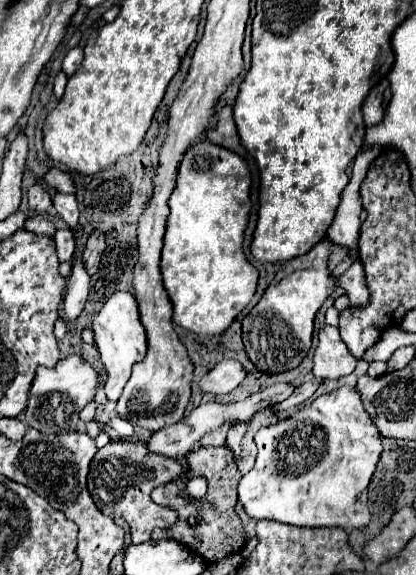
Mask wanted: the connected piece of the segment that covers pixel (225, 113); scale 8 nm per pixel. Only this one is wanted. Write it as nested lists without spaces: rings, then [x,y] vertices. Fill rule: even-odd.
[[[225,105],[219,109],[217,113],[217,127],[207,131],[207,139],[211,143],[217,143],[217,145],[223,145],[225,149],[231,149],[239,155],[245,155],[245,149],[239,141],[239,135],[237,135],[237,129],[235,129],[235,121],[233,121],[233,107],[231,105]]]

